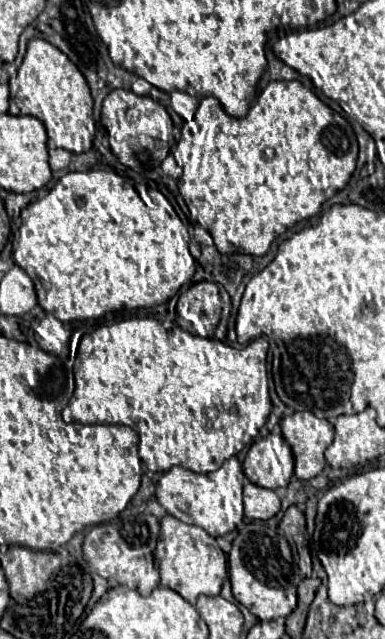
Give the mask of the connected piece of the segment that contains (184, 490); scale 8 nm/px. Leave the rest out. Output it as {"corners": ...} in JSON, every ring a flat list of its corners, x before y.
{"corners":[[233,456,211,474,195,474,183,466,173,466,163,472,155,486,155,498,167,514,175,516,185,524,201,526,209,536,225,536,243,522,243,480,241,462]]}

